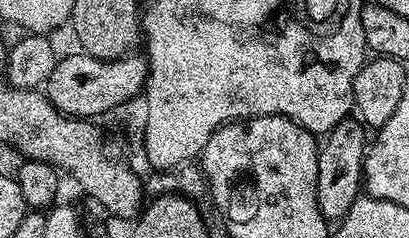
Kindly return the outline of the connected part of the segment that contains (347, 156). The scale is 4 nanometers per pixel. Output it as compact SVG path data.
M348 118L342 120L341 122L337 122L337 126L333 126L333 130L329 133L326 133L326 135L322 137L321 143L319 144L319 161L317 162L317 206L321 210L321 214L328 222L338 222L342 220L345 214L349 214L349 206L353 206L353 202L361 195L361 189L363 188L363 157L367 155L368 147L368 129L355 118Z

